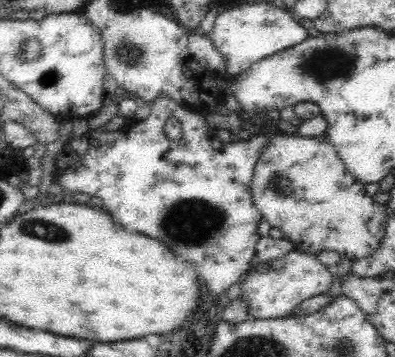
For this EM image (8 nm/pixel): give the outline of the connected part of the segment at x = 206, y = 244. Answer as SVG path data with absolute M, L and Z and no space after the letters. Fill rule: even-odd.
M156 97L152 112L144 120L131 121L113 132L104 132L100 128L90 129L80 137L67 141L55 159L53 181L69 193L82 192L100 197L106 211L118 225L164 241L174 253L178 253L178 257L194 261L198 275L202 277L204 287L214 301L250 271L255 245L261 238L257 229L262 219L254 205L250 186L260 153L268 141L268 136L260 134L248 140L234 139L224 143L211 135L204 115L200 117L196 109L180 106L168 97ZM168 115L180 121L180 139L171 140L164 133L163 127Z

